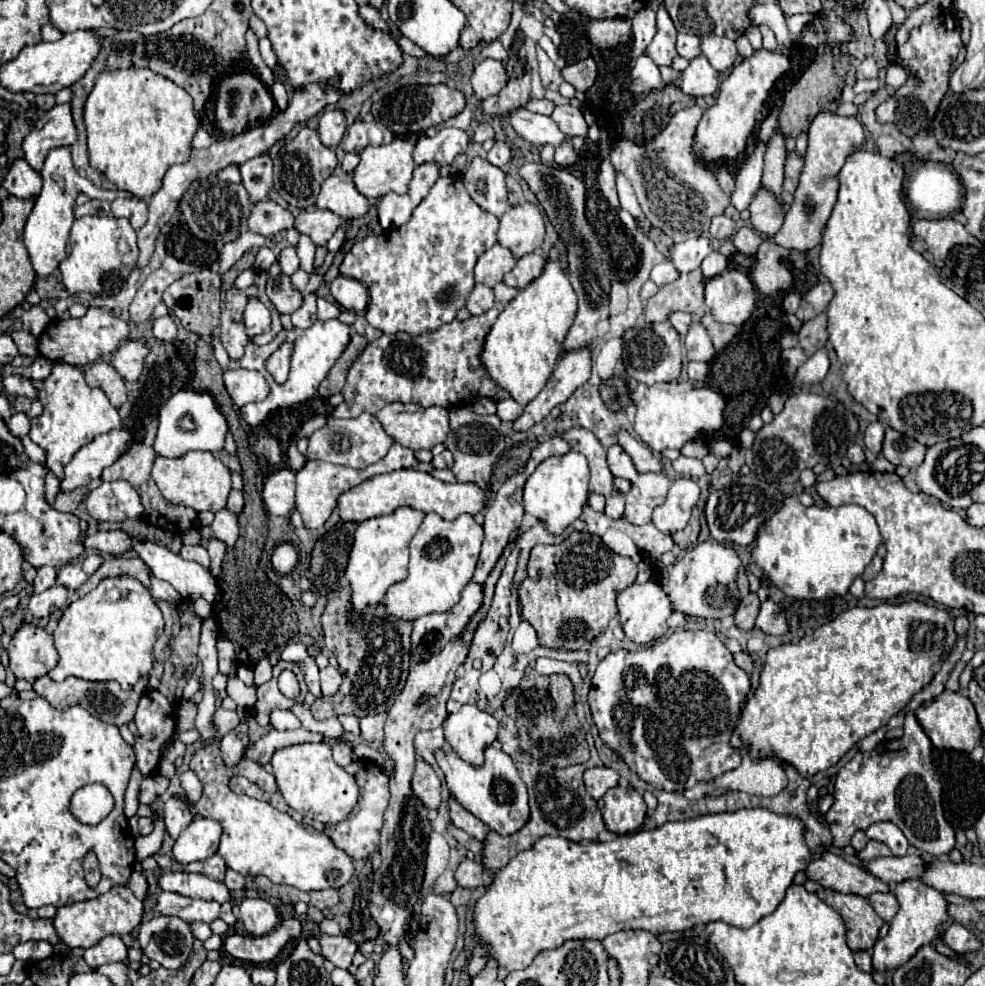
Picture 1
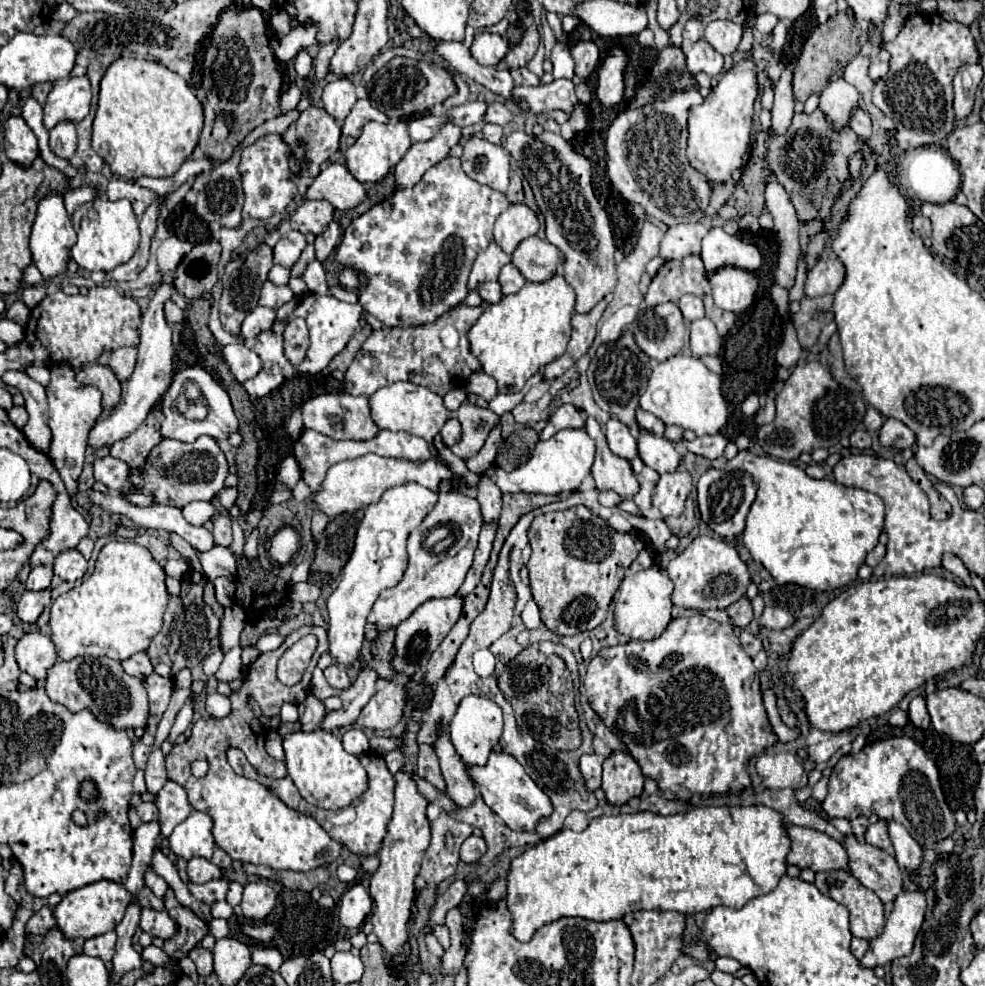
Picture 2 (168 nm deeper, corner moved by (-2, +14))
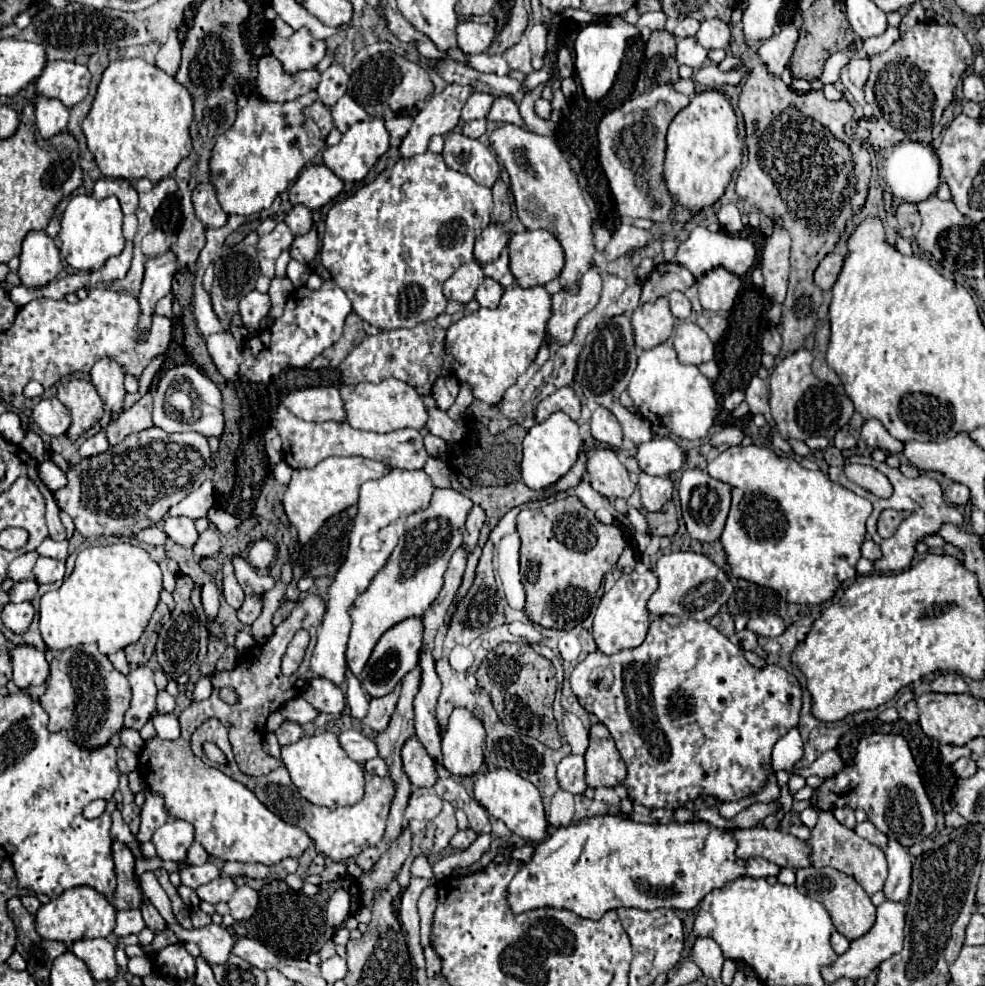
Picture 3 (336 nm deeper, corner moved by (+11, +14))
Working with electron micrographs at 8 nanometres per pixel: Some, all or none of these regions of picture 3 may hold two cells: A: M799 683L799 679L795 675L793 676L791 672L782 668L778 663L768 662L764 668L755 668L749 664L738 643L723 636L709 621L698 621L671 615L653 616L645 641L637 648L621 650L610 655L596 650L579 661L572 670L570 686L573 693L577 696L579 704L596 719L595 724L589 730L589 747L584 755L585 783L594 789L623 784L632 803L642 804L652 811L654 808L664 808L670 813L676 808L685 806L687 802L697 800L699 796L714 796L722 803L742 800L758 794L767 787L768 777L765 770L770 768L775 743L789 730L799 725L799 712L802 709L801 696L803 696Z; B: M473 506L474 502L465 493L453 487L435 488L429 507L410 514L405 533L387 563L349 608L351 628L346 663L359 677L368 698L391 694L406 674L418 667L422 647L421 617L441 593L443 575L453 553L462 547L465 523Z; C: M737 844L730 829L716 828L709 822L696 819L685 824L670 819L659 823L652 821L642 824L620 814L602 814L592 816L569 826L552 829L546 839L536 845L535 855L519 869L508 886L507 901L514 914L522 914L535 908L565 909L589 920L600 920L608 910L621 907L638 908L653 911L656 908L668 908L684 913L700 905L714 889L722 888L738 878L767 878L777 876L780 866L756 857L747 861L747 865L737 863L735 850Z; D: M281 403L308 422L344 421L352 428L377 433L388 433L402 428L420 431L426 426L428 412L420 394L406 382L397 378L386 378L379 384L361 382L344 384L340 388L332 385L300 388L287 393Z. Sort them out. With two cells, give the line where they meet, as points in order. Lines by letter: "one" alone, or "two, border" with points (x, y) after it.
A: two, border (596, 722), (601, 722), (608, 729), (616, 749), (624, 762), (626, 772), (621, 783)
B: two, border (420, 617), (412, 616), (395, 623), (376, 642), (359, 677)
C: one
D: two, border (340, 388), (340, 397), (344, 403), (344, 420)

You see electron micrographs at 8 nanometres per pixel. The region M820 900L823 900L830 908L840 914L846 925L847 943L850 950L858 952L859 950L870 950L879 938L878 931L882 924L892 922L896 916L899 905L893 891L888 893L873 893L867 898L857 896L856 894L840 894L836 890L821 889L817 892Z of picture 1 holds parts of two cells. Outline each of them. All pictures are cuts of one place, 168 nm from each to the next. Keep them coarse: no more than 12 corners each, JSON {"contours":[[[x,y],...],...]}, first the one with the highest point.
{"contours":[[[821,889],[844,919],[850,950],[872,949],[883,920],[866,898]],[[893,891],[867,896],[870,906],[892,922],[899,905]]]}

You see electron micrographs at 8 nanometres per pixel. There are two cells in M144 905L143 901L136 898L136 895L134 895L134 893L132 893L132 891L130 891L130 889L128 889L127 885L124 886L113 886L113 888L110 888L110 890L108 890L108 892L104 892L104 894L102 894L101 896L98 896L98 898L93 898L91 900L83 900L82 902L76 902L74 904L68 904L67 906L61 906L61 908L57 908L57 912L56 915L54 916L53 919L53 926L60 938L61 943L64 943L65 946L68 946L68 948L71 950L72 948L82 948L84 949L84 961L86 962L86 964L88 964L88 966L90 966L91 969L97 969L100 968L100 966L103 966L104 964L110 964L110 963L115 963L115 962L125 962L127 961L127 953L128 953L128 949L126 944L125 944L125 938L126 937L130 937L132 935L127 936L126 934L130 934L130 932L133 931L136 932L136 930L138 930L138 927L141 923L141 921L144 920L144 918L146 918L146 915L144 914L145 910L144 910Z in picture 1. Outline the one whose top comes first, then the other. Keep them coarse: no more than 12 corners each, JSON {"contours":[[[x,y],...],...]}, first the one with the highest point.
{"contours":[[[127,885],[57,908],[61,943],[126,938],[146,918]],[[105,936],[96,946],[84,949],[91,969],[127,961],[125,938]]]}

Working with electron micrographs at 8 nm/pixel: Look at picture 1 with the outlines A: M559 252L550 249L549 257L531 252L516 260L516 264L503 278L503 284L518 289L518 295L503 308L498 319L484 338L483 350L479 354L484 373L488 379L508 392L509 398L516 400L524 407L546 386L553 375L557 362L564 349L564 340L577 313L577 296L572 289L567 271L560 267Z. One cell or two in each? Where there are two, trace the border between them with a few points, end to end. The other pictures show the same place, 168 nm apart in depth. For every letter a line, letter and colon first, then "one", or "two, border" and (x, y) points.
A: two, border (547, 257), (541, 273), (518, 291)

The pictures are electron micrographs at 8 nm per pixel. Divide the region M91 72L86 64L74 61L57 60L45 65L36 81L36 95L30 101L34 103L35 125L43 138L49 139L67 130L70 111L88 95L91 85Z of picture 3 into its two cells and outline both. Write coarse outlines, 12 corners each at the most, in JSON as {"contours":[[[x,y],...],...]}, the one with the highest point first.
{"contours":[[[86,64],[45,65],[36,93],[71,109],[88,95]],[[36,93],[35,125],[49,139],[67,130],[61,100]]]}

